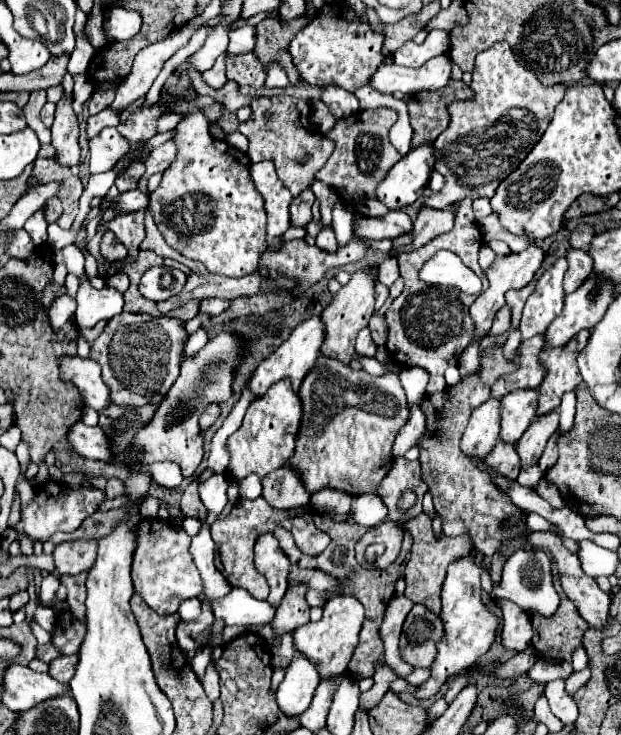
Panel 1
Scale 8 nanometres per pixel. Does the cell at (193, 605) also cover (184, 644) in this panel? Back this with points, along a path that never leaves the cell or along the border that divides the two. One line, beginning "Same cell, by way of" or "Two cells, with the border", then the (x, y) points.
Two cells, with the border (178, 623), (185, 623), (188, 621), (196, 620), (201, 615), (202, 602)

